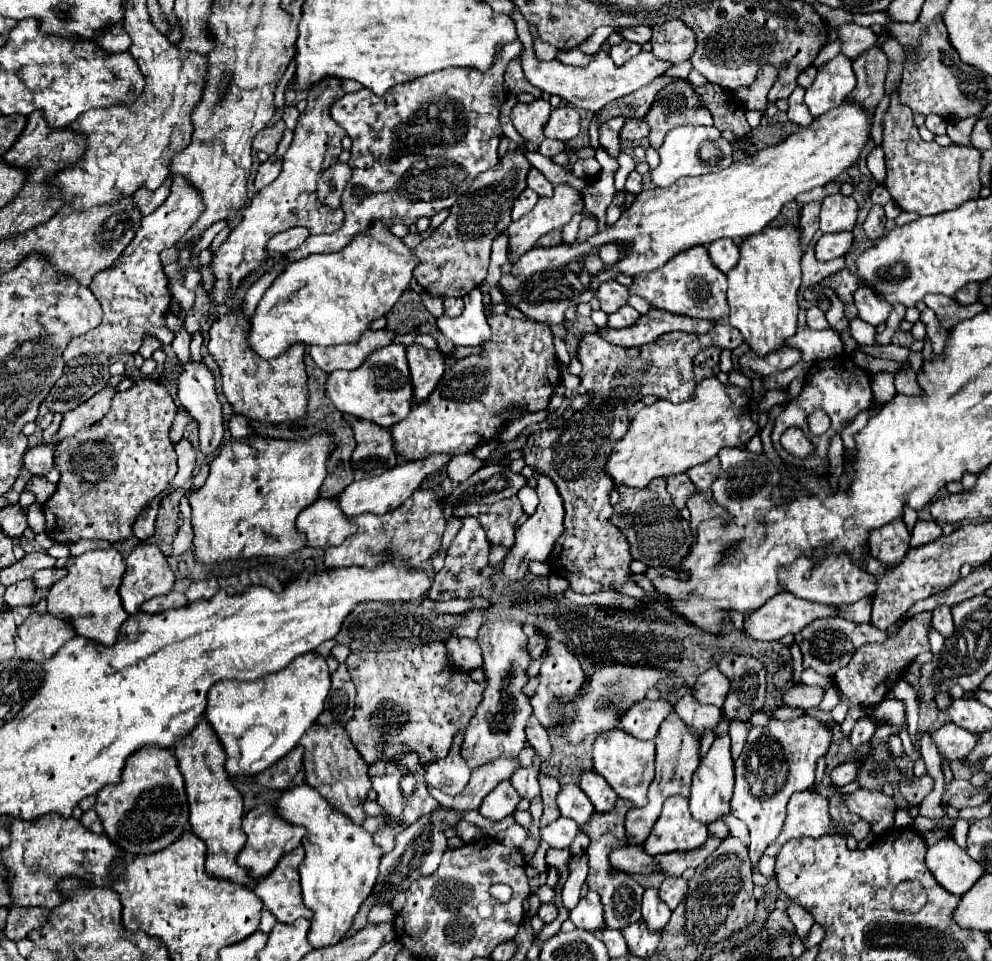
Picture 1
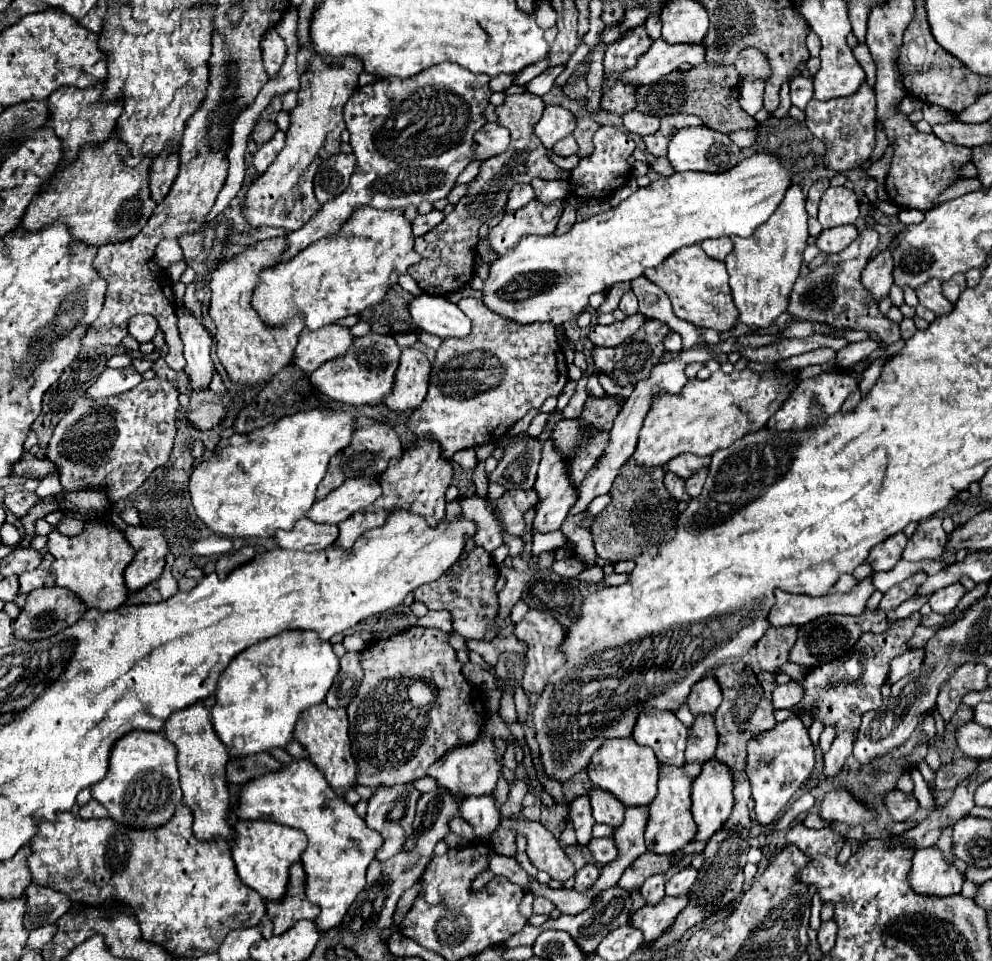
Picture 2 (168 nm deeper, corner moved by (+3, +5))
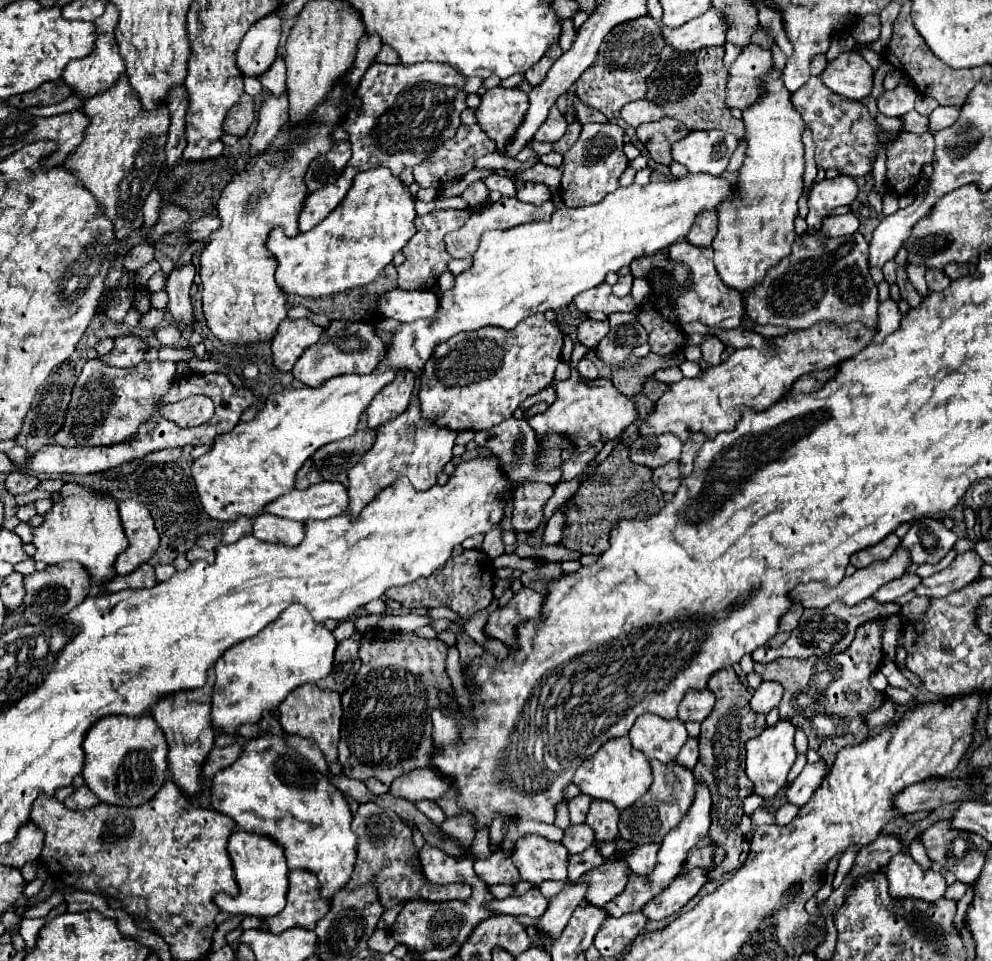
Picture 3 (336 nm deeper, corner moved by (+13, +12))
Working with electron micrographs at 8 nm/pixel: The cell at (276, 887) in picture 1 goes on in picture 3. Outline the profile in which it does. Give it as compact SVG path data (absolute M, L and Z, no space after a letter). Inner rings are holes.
M308 870L290 872L290 888L286 900L288 904L280 914L264 920L272 934L282 934L294 926L314 930L318 920L324 918L330 910L330 900L320 896L320 882L316 874Z

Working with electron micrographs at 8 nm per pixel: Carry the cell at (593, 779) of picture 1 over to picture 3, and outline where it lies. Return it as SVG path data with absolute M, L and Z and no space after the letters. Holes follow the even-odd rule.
M592 802L586 816L586 824L594 830L596 846L600 842L612 842L618 838L618 810L610 802Z

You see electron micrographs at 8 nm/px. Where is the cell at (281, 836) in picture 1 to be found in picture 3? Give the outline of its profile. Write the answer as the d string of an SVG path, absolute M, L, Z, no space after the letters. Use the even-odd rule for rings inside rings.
M236 830L228 842L228 852L234 864L238 894L218 896L218 900L222 900L220 912L234 916L256 916L256 918L270 918L282 912L286 906L286 890L288 890L288 866L284 850L280 850L280 846L276 846L276 842L272 842L270 838Z

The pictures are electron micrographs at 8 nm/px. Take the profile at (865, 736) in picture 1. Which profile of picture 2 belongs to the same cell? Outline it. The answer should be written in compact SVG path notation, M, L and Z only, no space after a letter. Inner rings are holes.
M844 729L836 735L830 751L824 755L824 775L832 777L842 769L846 757L852 753L854 737L856 737L856 729Z

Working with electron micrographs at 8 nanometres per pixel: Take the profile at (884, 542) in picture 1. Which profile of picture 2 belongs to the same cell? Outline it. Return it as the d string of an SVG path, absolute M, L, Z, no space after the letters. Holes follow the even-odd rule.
M896 533L894 537L882 541L882 545L874 547L866 559L866 563L870 563L872 571L890 571L902 557L902 551L906 547L906 535L904 533Z

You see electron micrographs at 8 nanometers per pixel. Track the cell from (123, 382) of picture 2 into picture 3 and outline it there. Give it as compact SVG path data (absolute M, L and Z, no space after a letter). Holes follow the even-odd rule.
M118 336L114 338L114 350L106 356L102 356L102 362L108 362L110 366L120 366L120 368L128 368L128 366L136 366L138 362L144 360L148 352L148 344L138 338L138 336Z

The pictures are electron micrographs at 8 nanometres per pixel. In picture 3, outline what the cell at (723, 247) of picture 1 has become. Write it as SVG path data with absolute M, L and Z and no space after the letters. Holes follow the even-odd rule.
M704 210L696 216L696 222L688 230L686 240L694 246L710 246L718 232L718 216L712 210Z

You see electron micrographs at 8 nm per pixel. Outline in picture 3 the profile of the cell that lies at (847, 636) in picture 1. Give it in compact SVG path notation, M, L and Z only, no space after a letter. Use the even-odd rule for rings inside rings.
M864 600L856 606L846 606L842 602L832 602L828 608L808 608L804 610L800 624L796 630L792 630L790 638L780 648L760 648L752 654L754 662L772 662L778 658L810 658L810 656L828 656L838 654L850 646L854 640L854 632L858 626L862 626L868 620L874 620L878 616L888 616L888 604L878 604L874 600Z

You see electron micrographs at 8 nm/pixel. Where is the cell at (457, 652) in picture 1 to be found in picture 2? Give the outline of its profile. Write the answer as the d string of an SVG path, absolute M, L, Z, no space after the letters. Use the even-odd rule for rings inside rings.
M474 547L466 553L464 559L458 559L452 569L434 583L422 585L414 591L416 601L428 605L428 609L446 609L454 619L454 631L462 635L466 641L484 639L488 623L496 617L498 611L498 597L494 591L494 583L498 579L498 567L488 551L482 547Z

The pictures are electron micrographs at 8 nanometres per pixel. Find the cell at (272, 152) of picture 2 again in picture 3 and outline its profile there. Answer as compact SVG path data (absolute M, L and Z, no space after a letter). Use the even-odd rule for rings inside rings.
M268 94L258 110L258 126L254 136L250 138L250 156L260 154L272 142L272 138L282 130L288 120L288 94L282 96Z

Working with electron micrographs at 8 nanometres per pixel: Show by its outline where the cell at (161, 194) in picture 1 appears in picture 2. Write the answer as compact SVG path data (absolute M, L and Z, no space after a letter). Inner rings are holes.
M168 153L168 157L158 157L158 161L152 161L150 167L150 193L156 203L160 203L166 193L170 191L170 185L174 183L178 175L178 153Z

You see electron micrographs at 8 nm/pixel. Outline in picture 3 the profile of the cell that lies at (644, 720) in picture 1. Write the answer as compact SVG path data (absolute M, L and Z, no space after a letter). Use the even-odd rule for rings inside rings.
M656 714L640 716L630 730L630 744L636 750L640 750L650 760L656 758L666 764L676 760L686 740L688 732L678 718L668 722Z

